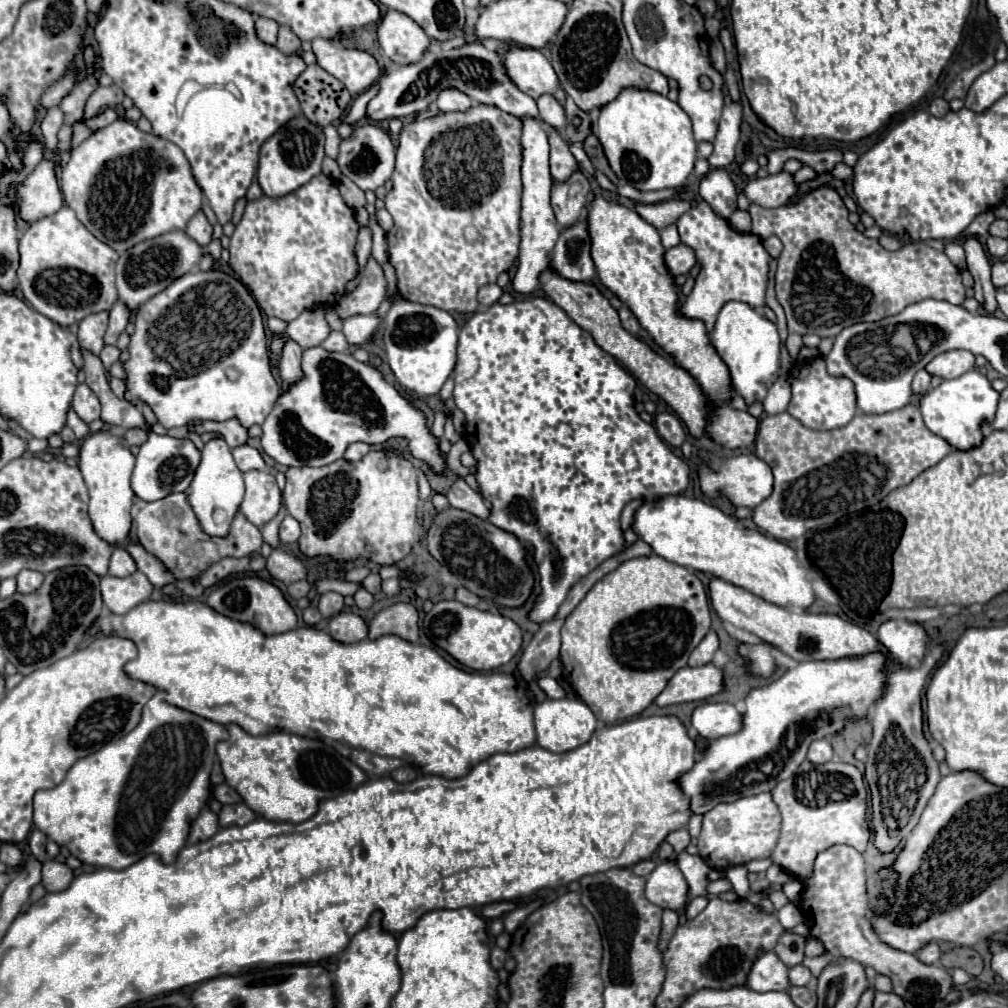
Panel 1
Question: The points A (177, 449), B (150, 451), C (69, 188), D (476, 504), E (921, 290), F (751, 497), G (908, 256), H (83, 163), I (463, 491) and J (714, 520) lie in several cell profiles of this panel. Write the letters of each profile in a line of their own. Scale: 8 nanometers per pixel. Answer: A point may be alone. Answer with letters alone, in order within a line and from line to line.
A B
C H
D I
E G
F
J

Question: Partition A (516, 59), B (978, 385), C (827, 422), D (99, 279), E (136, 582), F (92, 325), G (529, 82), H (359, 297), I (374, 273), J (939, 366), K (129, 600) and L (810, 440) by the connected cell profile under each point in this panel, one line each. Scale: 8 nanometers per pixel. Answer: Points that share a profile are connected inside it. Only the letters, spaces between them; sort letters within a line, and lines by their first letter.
A G
B
C
D
E K
F
H I
J
L

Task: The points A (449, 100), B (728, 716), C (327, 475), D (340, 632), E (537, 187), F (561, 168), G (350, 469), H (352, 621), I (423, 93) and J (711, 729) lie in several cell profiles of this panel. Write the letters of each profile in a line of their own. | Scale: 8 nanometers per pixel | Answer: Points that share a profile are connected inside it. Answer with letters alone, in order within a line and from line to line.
A
B J
C G
D H
E
F
I

